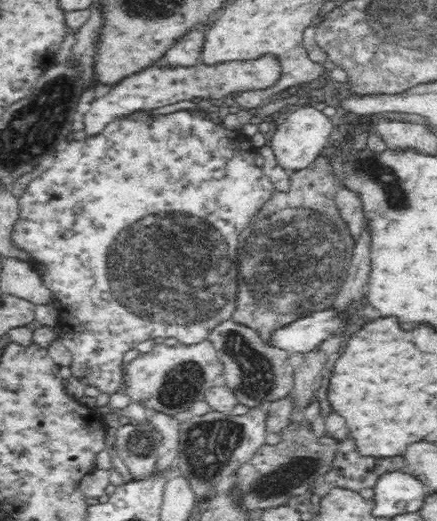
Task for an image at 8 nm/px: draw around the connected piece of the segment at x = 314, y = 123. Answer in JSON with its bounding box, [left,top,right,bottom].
[271,105,333,171]

